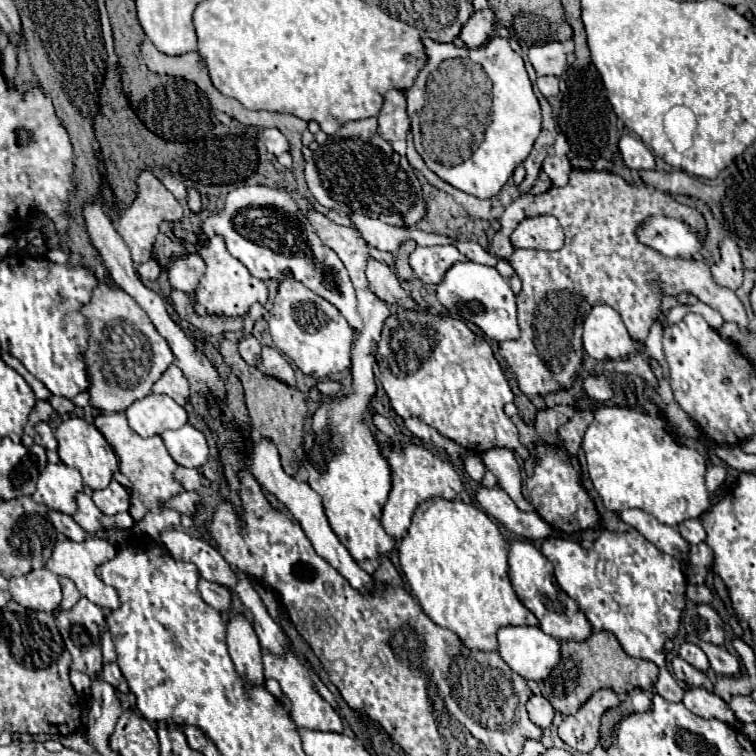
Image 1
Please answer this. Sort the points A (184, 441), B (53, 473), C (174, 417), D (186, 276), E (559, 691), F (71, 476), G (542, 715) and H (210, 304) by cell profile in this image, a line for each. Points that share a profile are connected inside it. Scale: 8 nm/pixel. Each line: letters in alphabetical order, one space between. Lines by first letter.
A
B F
C
D
E
G
H

